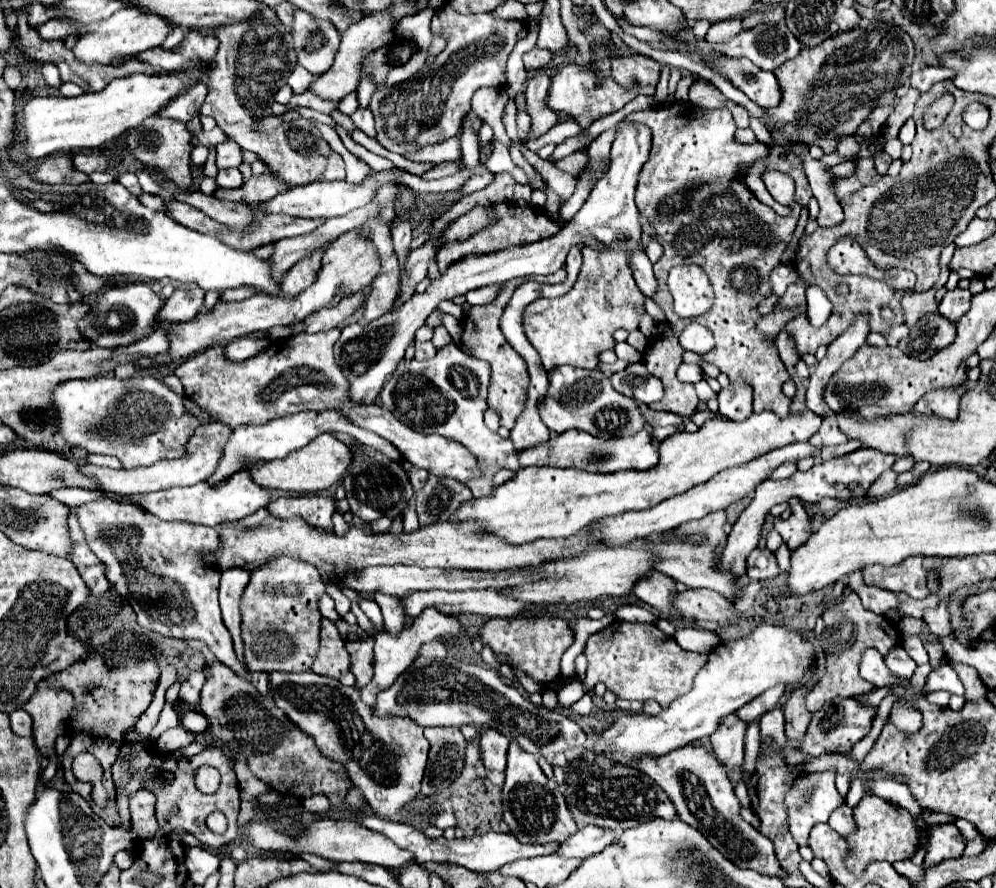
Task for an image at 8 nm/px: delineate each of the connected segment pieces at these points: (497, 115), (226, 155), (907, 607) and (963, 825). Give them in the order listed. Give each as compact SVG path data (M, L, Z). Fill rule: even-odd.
M481 89L477 91L477 95L473 95L473 111L487 123L493 127L495 131L495 137L507 147L511 149L513 143L509 143L507 139L507 133L505 133L505 127L501 125L501 113L503 113L503 107L507 103L507 93L505 91L489 91L489 89Z
M227 141L217 145L217 169L229 169L241 165L241 149L237 143Z
M895 593L895 595L897 595L897 601L899 601L896 611L900 618L908 615L916 619L922 619L925 610L929 607L937 607L937 597L933 597L933 595L923 599L923 601L911 599L907 593Z
M957 819L957 823L955 823L957 827L959 827L959 831L965 835L965 839L967 841L971 841L973 837L977 837L979 835L979 831L977 831L977 827L973 827L973 823L969 823L967 819Z

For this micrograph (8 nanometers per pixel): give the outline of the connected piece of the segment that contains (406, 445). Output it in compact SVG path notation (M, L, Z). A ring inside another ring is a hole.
M369 405L369 407L353 407L353 419L357 419L357 425L377 433L379 437L387 439L389 443L393 443L403 459L411 461L415 467L427 469L433 475L445 475L445 477L453 477L459 481L469 481L469 479L477 479L481 475L481 463L479 459L461 443L453 441L453 439L445 439L443 435L425 435L419 431L413 431L409 427L405 427L403 423L399 423L391 411L385 411L379 405Z

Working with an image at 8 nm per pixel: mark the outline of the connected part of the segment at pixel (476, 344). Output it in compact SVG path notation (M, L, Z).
M513 279L509 283L503 283L501 289L499 289L499 295L495 297L495 301L487 303L487 305L481 305L481 307L471 307L471 311L467 313L467 321L471 321L473 327L463 327L463 333L461 333L461 345L467 347L475 357L485 359L491 365L493 373L491 373L487 403L489 403L489 409L493 409L499 415L501 427L507 427L507 429L511 429L515 425L517 415L523 411L525 391L527 391L527 385L529 385L529 375L527 375L525 361L521 359L521 355L517 355L513 351L513 347L509 347L509 343L505 341L505 337L501 335L501 329L499 329L501 311L505 309L507 301L511 299L511 295L517 287L519 287L517 279Z

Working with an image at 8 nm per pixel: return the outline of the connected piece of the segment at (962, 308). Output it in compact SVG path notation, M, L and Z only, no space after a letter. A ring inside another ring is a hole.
M953 289L947 291L943 301L939 303L939 313L957 321L961 315L965 315L969 311L969 291L967 289Z

